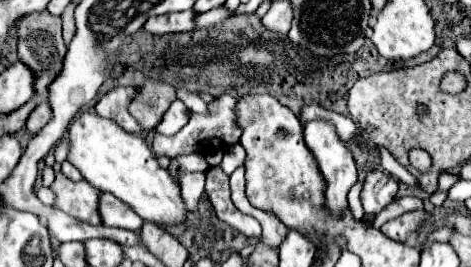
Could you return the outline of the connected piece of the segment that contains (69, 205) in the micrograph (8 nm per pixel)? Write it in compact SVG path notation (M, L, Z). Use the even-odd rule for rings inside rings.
M61 171L55 173L55 181L49 187L55 193L53 207L83 221L89 225L99 225L99 213L97 213L97 201L99 191L89 185L89 181L71 181Z

